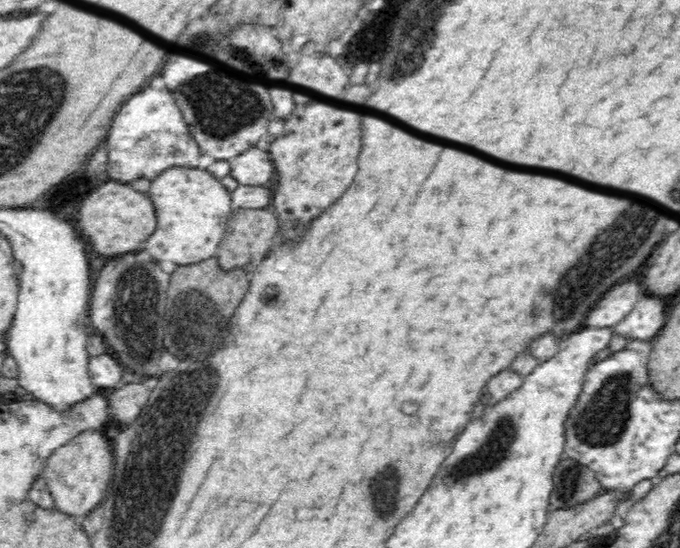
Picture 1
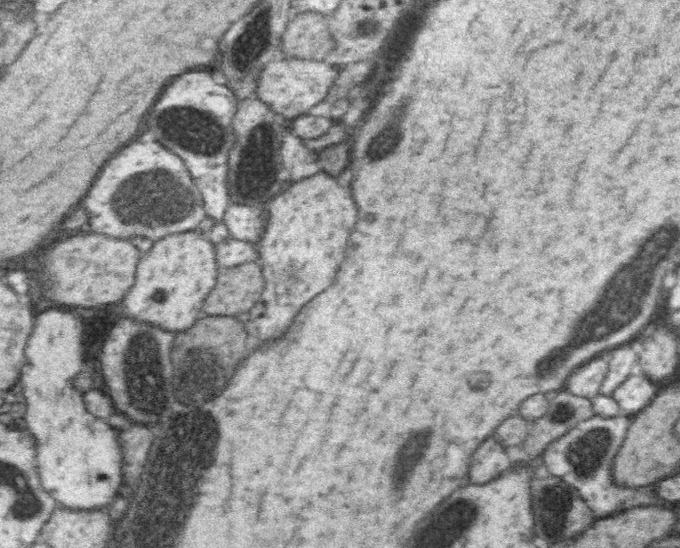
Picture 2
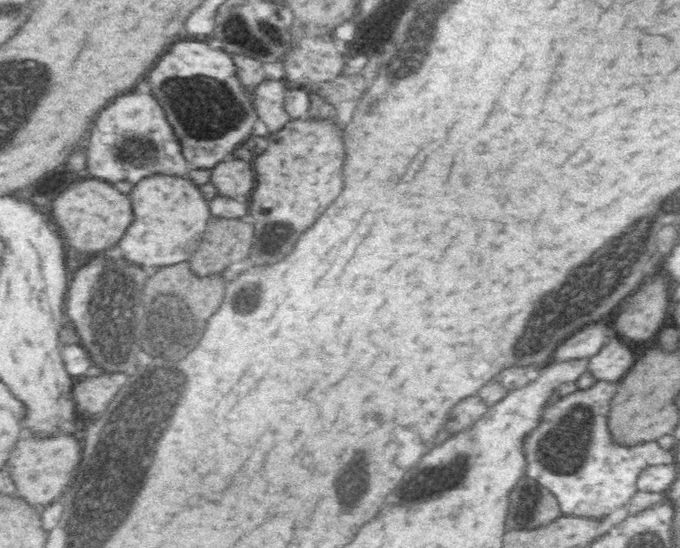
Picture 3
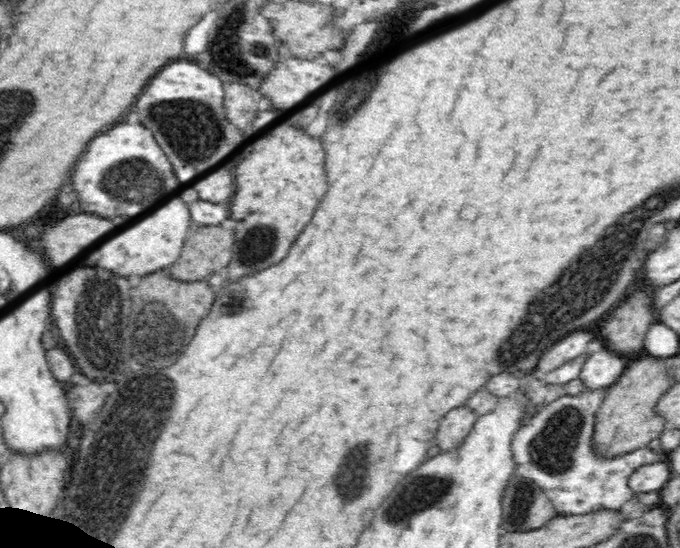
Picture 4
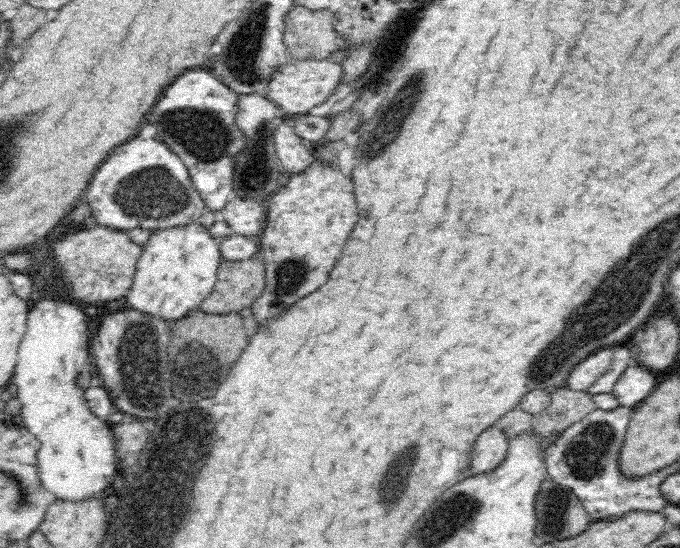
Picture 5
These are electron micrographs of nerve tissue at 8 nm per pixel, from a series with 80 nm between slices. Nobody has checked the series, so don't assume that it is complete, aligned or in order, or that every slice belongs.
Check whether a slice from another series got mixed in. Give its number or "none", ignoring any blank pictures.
none

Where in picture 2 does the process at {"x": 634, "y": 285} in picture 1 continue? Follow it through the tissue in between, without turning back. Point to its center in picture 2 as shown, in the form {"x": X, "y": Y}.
{"x": 585, "y": 383}

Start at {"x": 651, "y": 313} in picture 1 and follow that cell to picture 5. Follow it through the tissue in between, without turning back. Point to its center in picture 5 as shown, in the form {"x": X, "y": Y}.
{"x": 637, "y": 382}

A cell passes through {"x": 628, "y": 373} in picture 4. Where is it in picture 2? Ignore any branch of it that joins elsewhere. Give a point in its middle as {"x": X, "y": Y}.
{"x": 652, "y": 450}

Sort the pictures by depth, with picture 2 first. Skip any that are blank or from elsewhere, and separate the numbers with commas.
2, 5, 4, 3, 1

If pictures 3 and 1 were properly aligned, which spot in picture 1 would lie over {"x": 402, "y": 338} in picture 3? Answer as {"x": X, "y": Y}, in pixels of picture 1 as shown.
{"x": 431, "y": 323}

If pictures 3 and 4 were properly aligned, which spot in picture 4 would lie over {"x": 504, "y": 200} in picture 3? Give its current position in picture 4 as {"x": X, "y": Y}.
{"x": 488, "y": 198}

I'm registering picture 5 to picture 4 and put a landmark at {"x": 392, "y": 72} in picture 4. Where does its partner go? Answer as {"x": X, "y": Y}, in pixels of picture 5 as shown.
{"x": 423, "y": 102}

